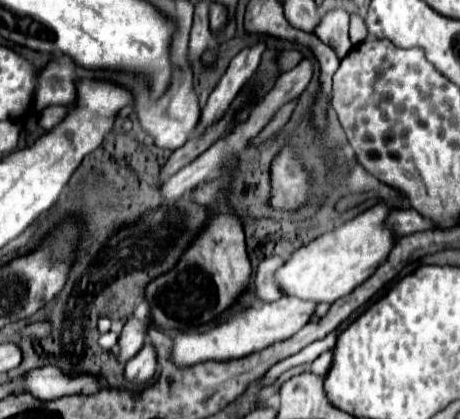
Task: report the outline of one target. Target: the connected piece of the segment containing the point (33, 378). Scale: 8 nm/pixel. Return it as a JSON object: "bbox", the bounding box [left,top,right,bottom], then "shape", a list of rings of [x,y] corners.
{"bbox":[16,366,96,400],"shape":[[[42,366],[42,368],[28,370],[16,378],[18,384],[16,394],[28,392],[38,400],[56,400],[66,394],[78,394],[94,382],[96,382],[94,376],[70,378],[56,366]]]}

